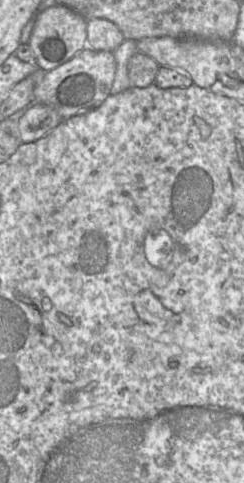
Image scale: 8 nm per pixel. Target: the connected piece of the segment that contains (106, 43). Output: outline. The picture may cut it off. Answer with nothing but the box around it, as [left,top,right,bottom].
[87,18,125,52]

